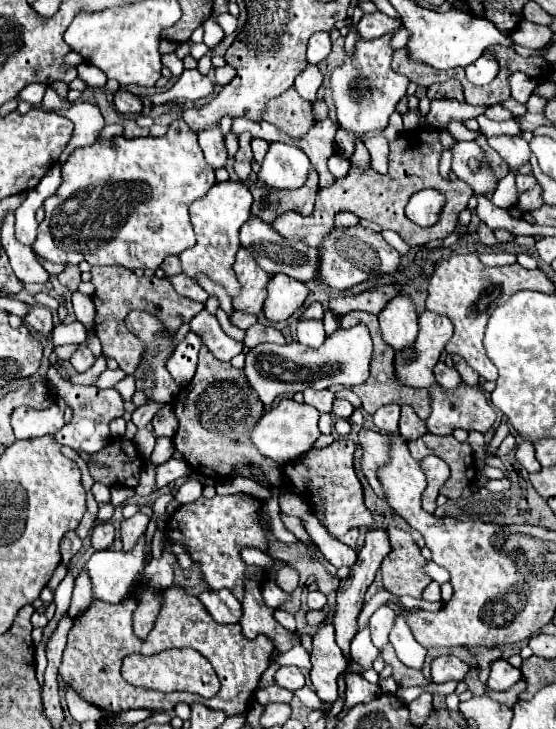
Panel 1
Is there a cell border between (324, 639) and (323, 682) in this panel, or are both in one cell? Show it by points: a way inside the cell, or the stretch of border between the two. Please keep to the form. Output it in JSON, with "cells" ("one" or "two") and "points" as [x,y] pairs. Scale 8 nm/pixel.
{"cells":"one","points":[[319,663]]}

